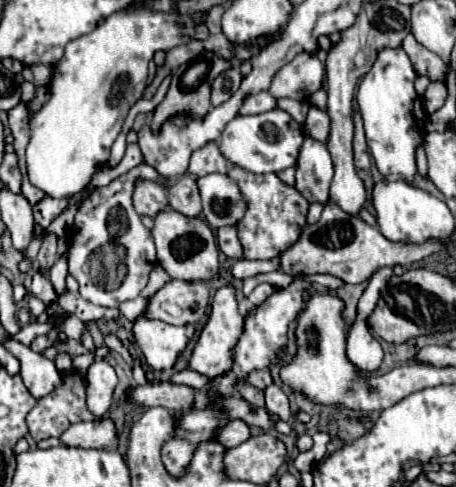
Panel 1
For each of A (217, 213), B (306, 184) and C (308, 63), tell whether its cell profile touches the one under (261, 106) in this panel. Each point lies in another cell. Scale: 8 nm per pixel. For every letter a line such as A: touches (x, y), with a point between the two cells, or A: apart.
A: apart
B: apart
C: touches (272, 95)

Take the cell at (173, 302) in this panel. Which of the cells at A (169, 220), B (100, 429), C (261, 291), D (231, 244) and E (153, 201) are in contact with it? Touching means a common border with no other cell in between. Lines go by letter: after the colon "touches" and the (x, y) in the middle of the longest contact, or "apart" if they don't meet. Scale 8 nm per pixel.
A: touches (189, 281)
B: apart
C: apart
D: apart
E: apart

